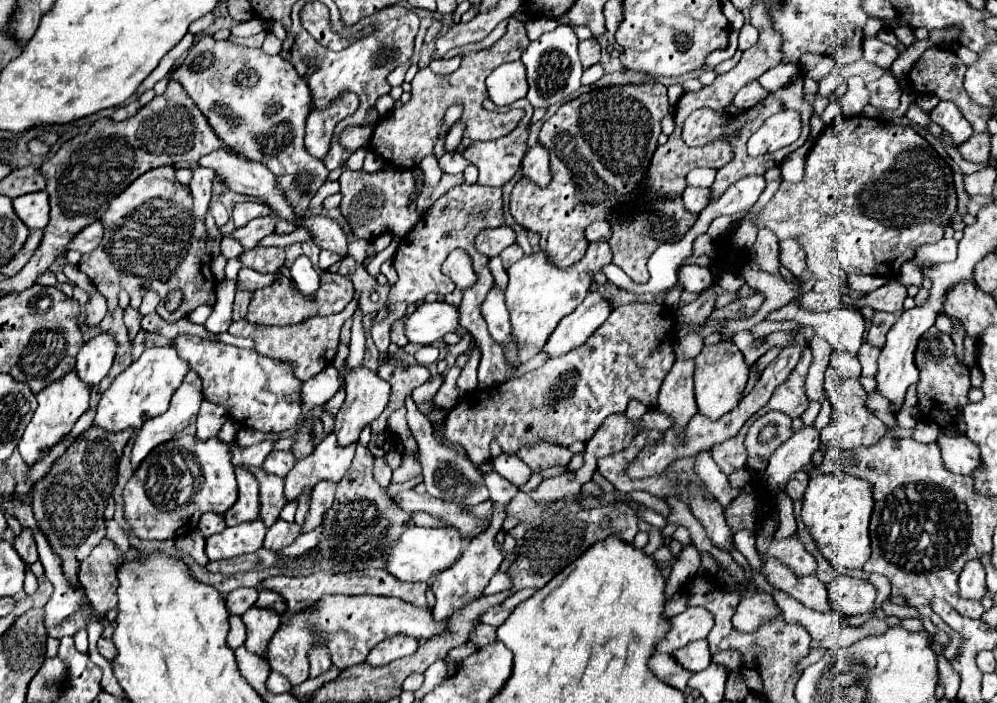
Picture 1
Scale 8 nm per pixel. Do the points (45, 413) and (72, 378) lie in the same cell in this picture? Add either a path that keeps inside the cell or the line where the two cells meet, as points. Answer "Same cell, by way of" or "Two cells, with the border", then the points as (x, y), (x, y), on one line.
Same cell, by way of (50, 408), (63, 400)

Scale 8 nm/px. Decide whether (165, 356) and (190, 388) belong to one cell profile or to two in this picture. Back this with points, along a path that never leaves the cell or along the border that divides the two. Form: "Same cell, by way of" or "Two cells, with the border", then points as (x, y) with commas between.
Two cells, with the border (137, 429), (141, 428), (145, 421), (167, 412), (175, 391), (181, 386), (190, 370)

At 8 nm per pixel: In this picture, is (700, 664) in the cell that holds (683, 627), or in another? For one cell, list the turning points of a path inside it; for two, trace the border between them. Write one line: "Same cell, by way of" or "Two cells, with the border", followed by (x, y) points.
Two cells, with the border (672, 654), (677, 649), (681, 649), (681, 647), (685, 647), (685, 645), (689, 645), (693, 641), (707, 638)

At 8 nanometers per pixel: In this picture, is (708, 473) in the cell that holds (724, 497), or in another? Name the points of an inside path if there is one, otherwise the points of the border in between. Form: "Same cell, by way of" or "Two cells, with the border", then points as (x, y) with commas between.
Same cell, by way of (718, 486)

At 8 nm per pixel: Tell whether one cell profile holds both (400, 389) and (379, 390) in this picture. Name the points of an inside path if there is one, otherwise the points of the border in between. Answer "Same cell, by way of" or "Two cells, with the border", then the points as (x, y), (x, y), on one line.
Two cells, with the border (371, 425), (387, 408), (391, 396), (391, 384), (388, 381), (382, 380), (378, 373)

